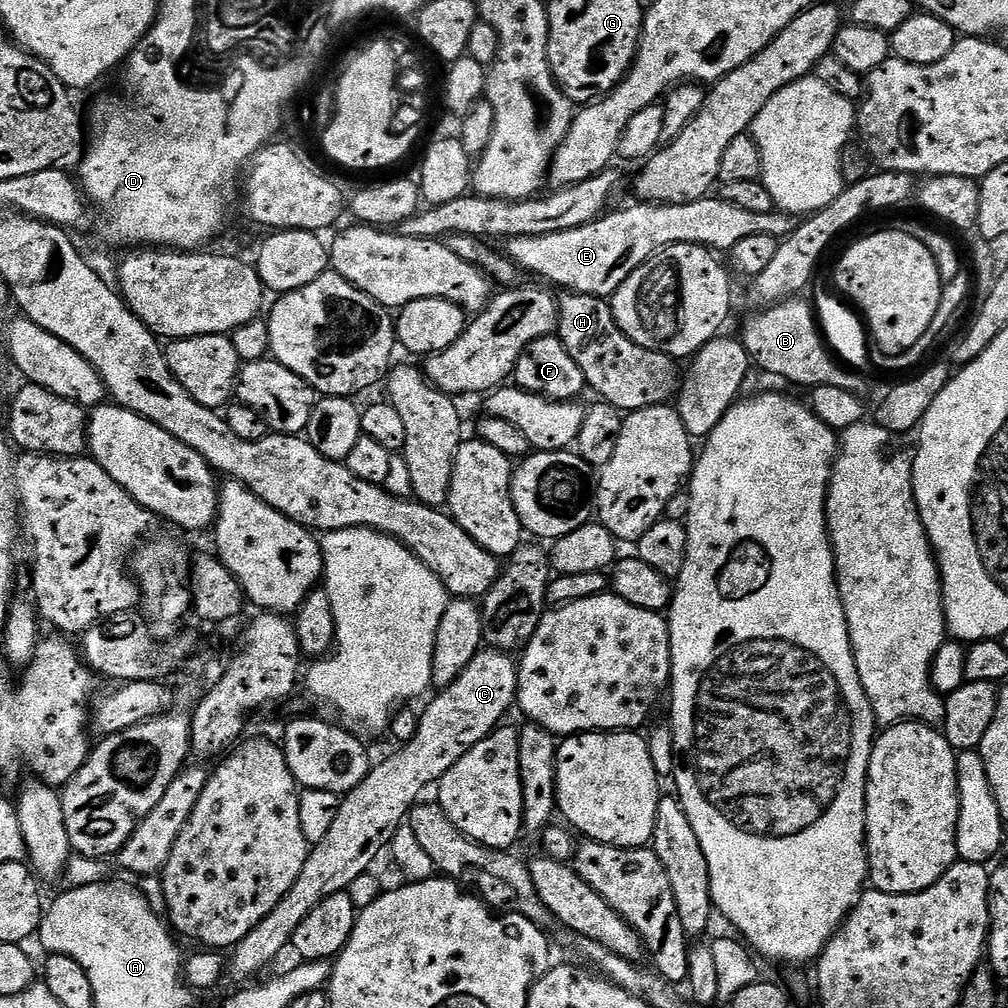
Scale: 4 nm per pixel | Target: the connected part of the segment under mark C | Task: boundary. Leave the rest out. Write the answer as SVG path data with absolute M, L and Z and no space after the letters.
M481 650L475 658L458 674L454 683L439 689L436 697L424 708L420 725L405 748L388 756L380 765L369 771L368 777L353 792L347 793L340 801L338 815L335 816L330 831L322 842L311 845L302 874L298 882L242 938L230 956L226 972L236 980L248 980L256 976L280 951L291 945L294 930L321 904L327 896L347 892L348 887L387 849L395 836L396 829L403 825L414 805L421 798L420 791L435 785L452 769L459 760L478 742L501 727L504 715L516 704L516 674L518 664L509 653L495 650Z

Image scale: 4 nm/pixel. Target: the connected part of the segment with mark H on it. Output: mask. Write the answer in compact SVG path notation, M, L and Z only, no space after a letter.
M563 293L557 301L556 334L567 353L578 363L585 383L593 387L605 403L614 405L621 412L630 413L667 403L679 389L677 361L634 343L618 326L611 305L603 297Z

